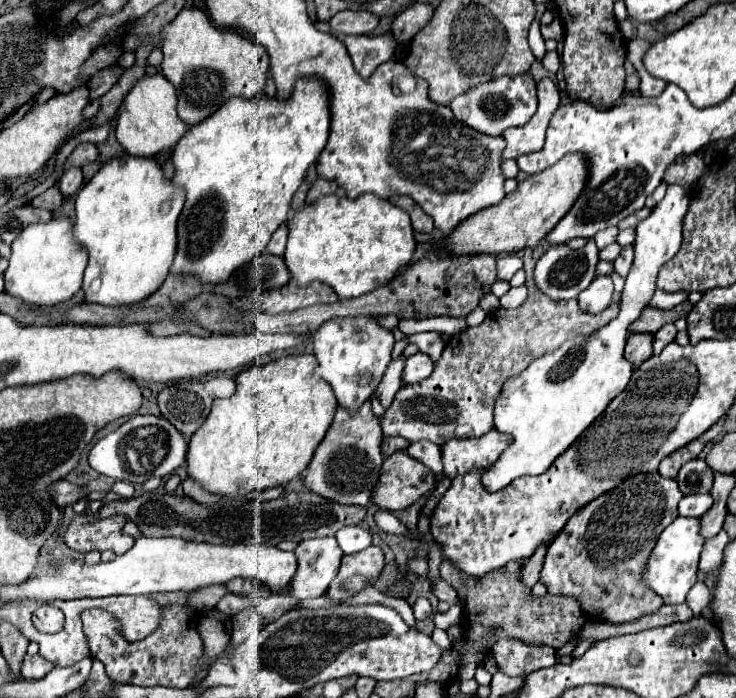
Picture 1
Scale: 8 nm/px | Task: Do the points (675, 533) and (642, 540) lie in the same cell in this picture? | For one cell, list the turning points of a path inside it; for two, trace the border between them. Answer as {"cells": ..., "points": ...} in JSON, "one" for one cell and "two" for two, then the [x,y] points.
{"cells":"two","points":[[663,605],[662,599],[643,585],[641,575],[643,567],[646,566],[648,556],[654,549],[656,540],[658,540],[658,536],[679,517]]}

